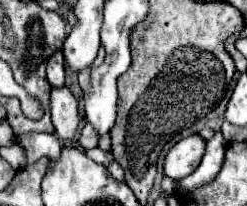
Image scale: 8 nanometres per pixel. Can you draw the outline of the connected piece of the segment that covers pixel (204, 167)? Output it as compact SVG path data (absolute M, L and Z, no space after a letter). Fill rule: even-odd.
M217 130L213 134L213 138L207 140L207 148L205 148L205 156L201 160L201 164L197 166L197 170L193 174L189 174L187 178L179 180L183 190L193 190L197 186L203 186L207 182L211 182L219 170L219 166L223 164L223 154L225 154L225 138L221 134L221 130Z

